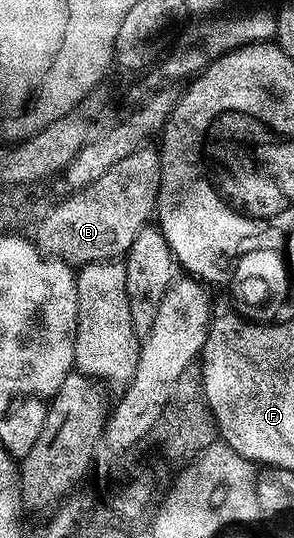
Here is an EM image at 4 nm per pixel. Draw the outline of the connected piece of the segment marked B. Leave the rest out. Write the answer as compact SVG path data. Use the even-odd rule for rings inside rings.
M151 144L139 146L123 160L117 160L117 164L98 180L93 180L93 184L56 201L56 206L40 220L33 233L34 241L44 255L72 264L96 262L102 258L118 259L126 255L133 240L137 240L137 232L152 221L160 184L158 149Z

